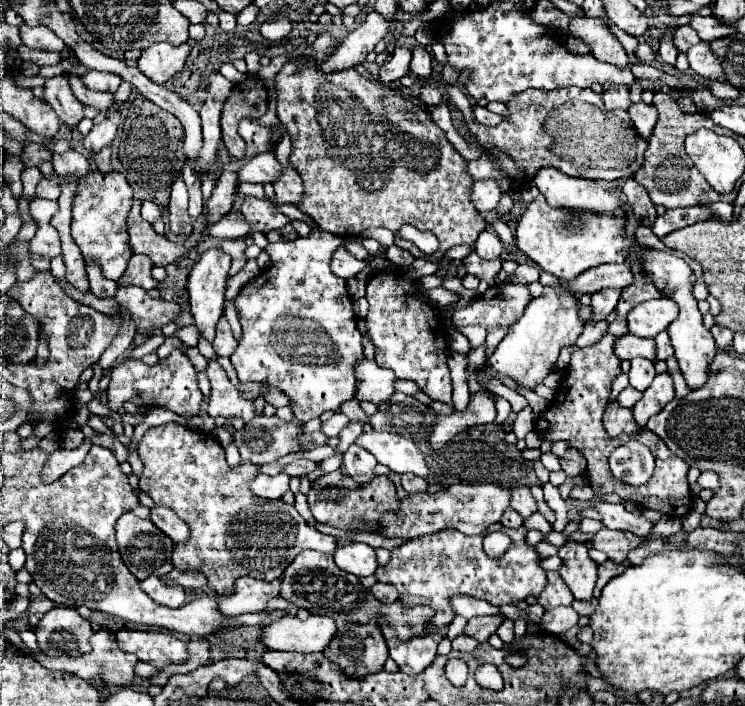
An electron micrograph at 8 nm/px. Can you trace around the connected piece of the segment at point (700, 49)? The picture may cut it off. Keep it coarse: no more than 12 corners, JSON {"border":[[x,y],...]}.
{"border":[[709,43],[687,51],[691,69],[709,81],[727,81]]}

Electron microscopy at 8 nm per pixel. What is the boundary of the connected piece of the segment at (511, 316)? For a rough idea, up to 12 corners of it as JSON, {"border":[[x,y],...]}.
{"border":[[527,285],[489,287],[453,311],[453,325],[513,325]]}

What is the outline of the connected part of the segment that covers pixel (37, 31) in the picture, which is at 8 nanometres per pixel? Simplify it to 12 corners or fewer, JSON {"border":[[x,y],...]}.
{"border":[[21,25],[21,41],[31,49],[61,51],[65,43],[45,25]]}

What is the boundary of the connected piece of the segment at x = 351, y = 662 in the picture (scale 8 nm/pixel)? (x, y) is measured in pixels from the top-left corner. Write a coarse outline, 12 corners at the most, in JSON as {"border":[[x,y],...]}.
{"border":[[337,623],[325,655],[347,677],[383,669],[379,627]]}

